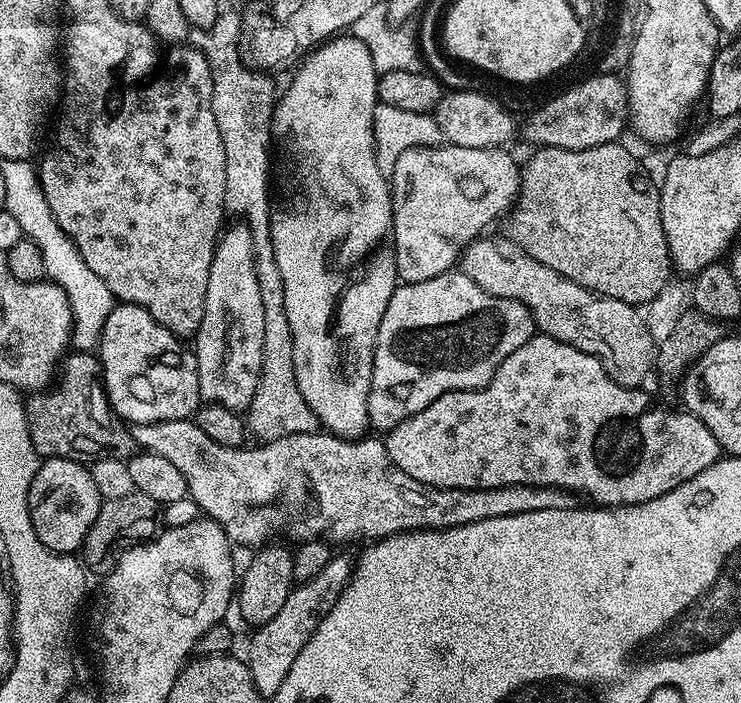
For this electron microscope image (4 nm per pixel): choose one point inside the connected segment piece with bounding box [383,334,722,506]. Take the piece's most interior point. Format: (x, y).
(551, 417)

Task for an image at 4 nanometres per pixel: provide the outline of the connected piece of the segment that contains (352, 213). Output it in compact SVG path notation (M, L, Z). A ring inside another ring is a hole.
M340 34L335 38L319 45L315 50L309 51L303 57L300 69L296 77L288 84L284 97L277 99L271 116L270 128L280 139L286 155L292 159L292 168L296 171L296 180L300 185L296 192L288 196L272 213L270 222L270 234L274 246L274 258L278 258L278 270L282 270L282 286L284 287L284 301L286 302L286 322L290 322L290 330L294 338L294 376L298 382L298 390L302 390L302 398L310 406L310 410L316 415L317 421L331 435L339 436L341 440L358 440L369 431L368 422L368 395L370 394L370 382L372 381L372 363L374 362L374 350L376 339L382 318L386 314L386 306L390 306L390 298L398 287L396 275L396 250L392 242L392 190L389 177L378 170L376 161L376 147L374 146L374 110L376 109L377 95L376 83L378 73L375 70L374 59L370 50L351 34Z

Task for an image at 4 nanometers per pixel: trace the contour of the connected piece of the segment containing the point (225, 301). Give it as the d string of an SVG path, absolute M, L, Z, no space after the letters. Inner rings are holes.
M240 222L230 228L219 237L212 253L210 278L206 282L206 306L200 329L194 337L194 351L201 401L221 404L232 412L240 412L247 409L260 381L264 361L264 319L252 235Z

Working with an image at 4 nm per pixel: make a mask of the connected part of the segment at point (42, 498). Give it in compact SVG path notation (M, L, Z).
M76 458L45 459L34 474L34 482L30 486L30 522L34 522L38 538L52 552L79 553L83 549L86 534L90 534L90 526L94 526L94 518L98 518L102 503L98 486L94 486L91 471L80 464L83 463Z

